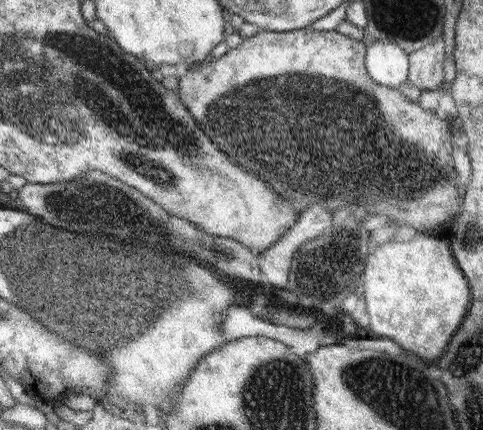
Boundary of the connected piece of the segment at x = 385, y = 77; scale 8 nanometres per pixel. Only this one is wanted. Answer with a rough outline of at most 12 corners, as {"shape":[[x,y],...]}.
{"shape":[[368,42],[367,74],[381,86],[408,85],[408,54]]}

